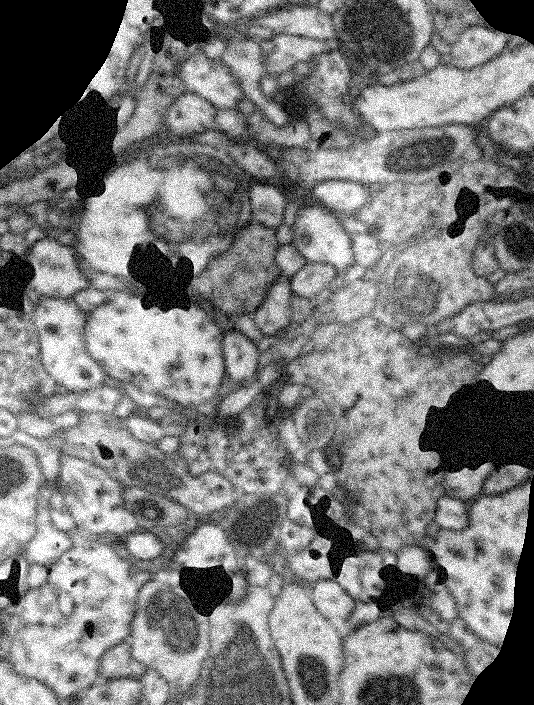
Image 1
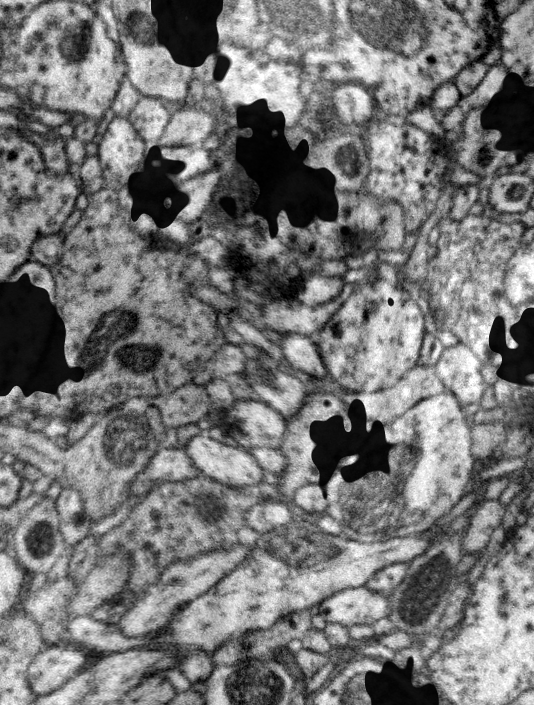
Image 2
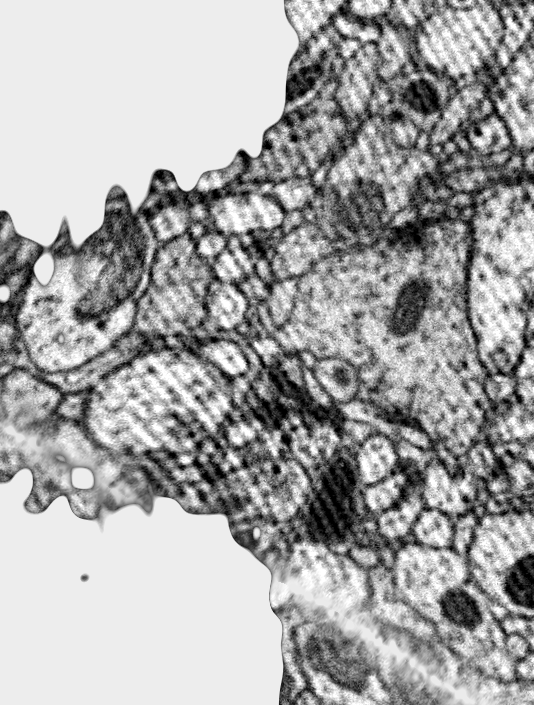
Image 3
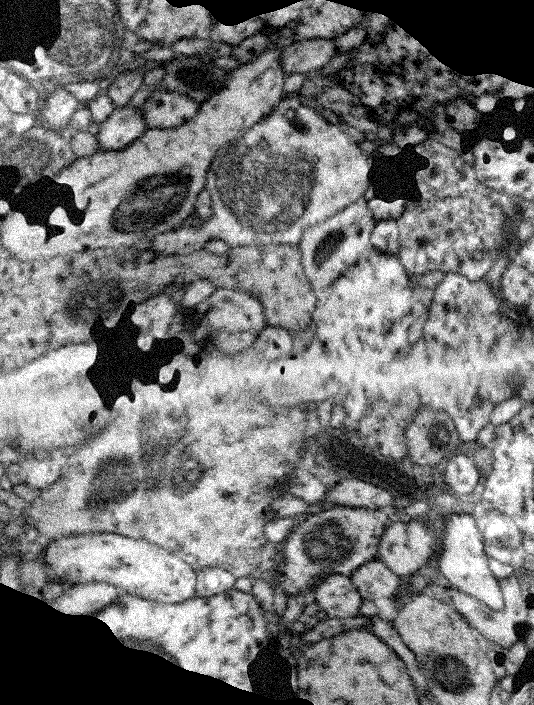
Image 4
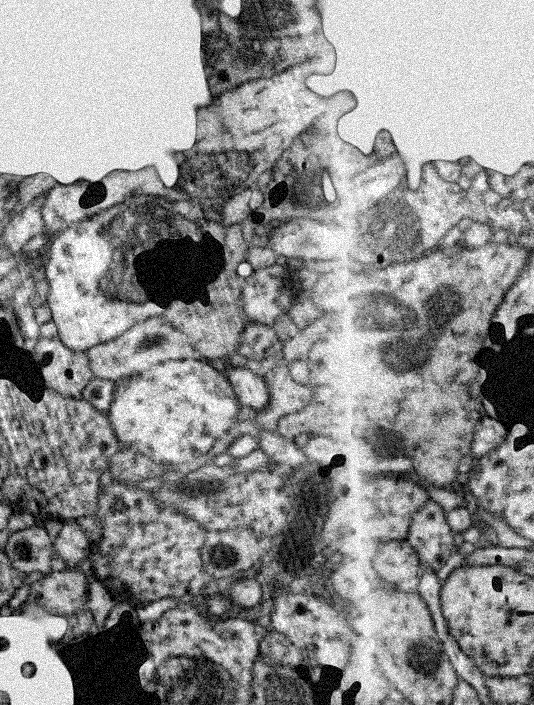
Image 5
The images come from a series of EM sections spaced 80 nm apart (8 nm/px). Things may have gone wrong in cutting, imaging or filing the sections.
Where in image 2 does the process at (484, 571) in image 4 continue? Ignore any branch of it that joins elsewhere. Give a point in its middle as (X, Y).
(252, 83)

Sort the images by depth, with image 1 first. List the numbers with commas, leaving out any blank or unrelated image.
1, 3, 2, 5, 4

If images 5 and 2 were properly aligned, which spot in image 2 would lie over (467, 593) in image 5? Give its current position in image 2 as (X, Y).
(95, 83)

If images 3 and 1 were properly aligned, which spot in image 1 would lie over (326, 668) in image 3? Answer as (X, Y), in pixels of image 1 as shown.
(162, 631)

